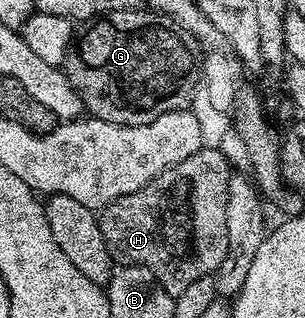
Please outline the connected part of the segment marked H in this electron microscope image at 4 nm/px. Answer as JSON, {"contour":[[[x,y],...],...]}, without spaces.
{"contour":[[[202,148],[143,184],[139,192],[119,196],[100,211],[103,240],[114,263],[147,268],[174,296],[194,280],[216,275],[223,256],[227,256],[227,184],[231,167],[223,151]]]}

